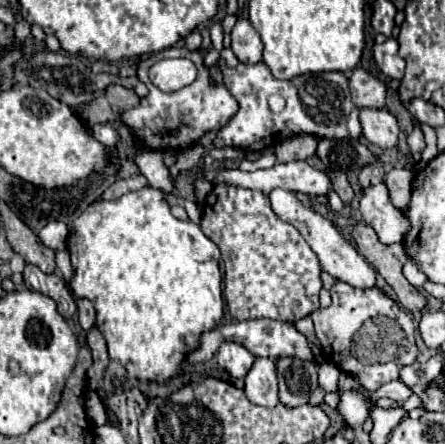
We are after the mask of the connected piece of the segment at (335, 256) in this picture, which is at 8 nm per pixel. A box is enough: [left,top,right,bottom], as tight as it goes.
[270,189,376,289]

